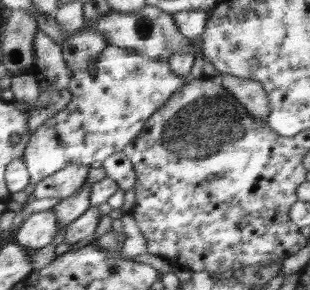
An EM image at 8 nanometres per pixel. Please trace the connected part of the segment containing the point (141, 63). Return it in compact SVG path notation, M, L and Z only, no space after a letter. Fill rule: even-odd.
M108 45L93 63L71 71L67 86L71 101L52 117L52 121L47 120L34 133L24 157L32 183L39 185L65 165L90 166L95 161L103 162L122 152L141 133L143 123L192 78L175 74L167 60L157 60L129 48Z

